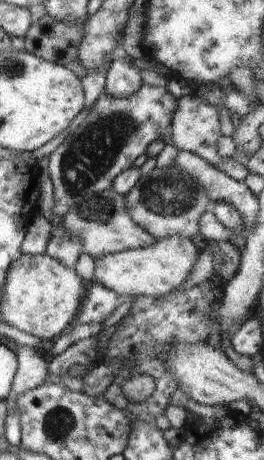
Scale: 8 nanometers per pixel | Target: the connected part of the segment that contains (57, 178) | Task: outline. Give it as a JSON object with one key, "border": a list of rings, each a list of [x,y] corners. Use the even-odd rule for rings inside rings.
{"border":[[[143,84],[129,96],[115,98],[102,92],[91,105],[82,123],[70,133],[49,155],[49,171],[53,183],[54,209],[51,220],[52,235],[45,253],[75,271],[76,261],[82,253],[78,238],[62,227],[62,218],[68,208],[80,203],[91,193],[110,190],[113,179],[125,169],[132,168],[134,160],[145,153],[152,141],[171,135],[173,113],[177,100],[164,87]]]}

